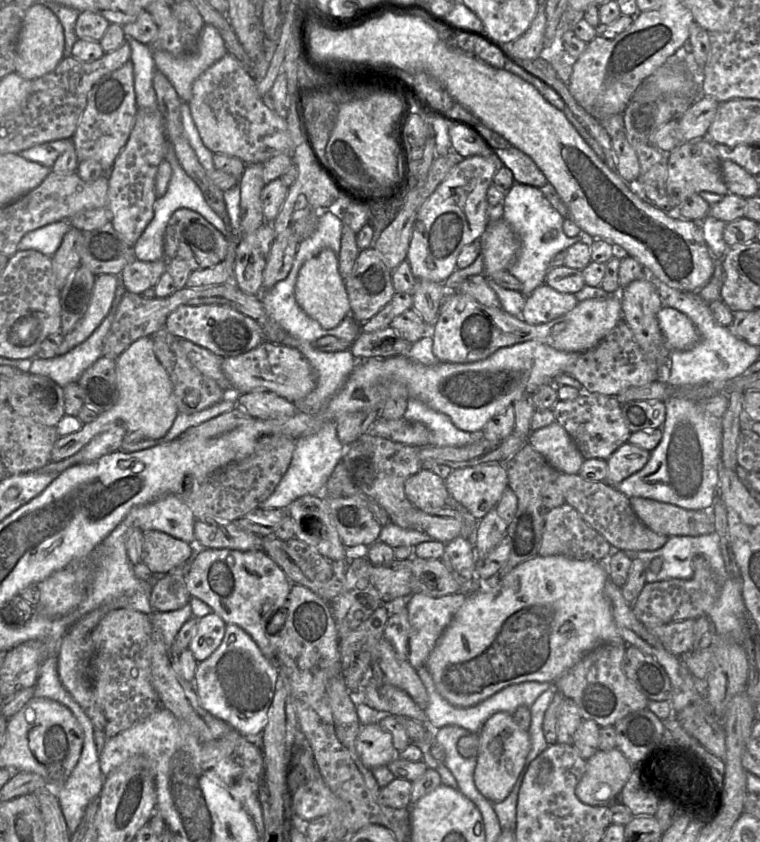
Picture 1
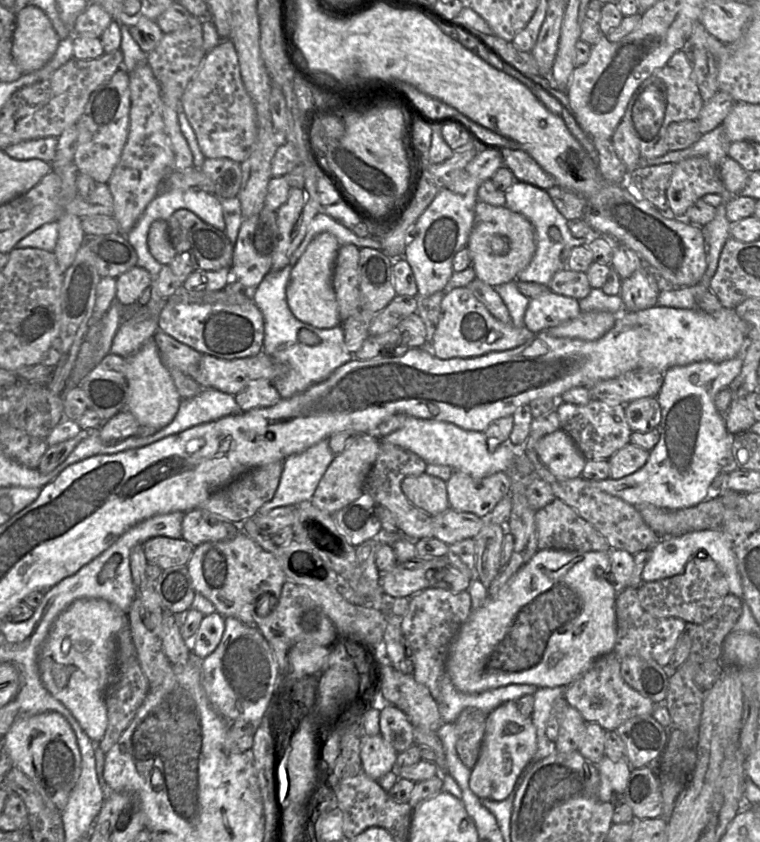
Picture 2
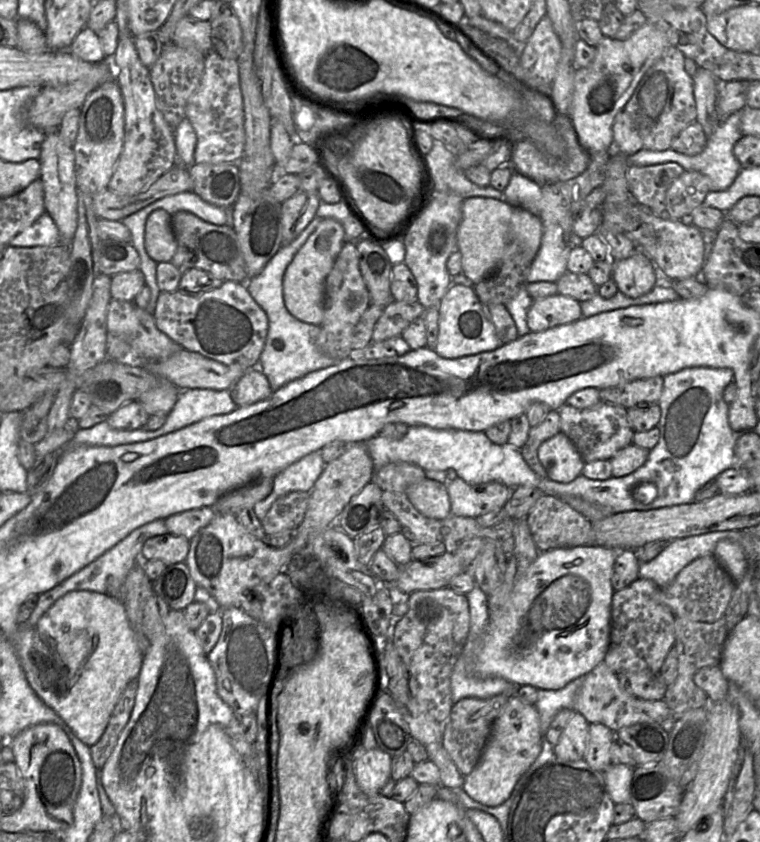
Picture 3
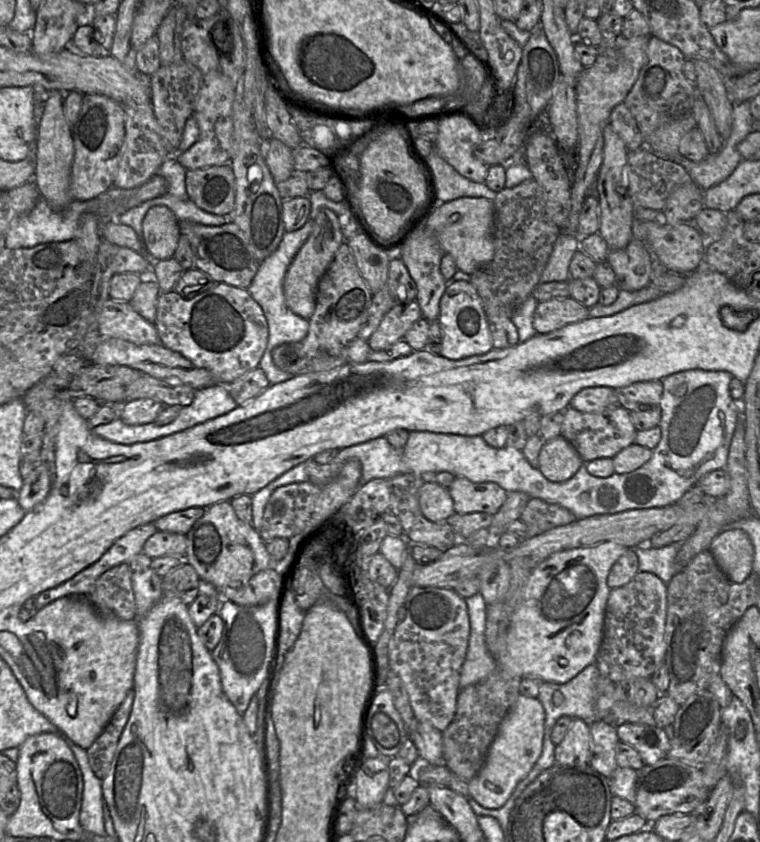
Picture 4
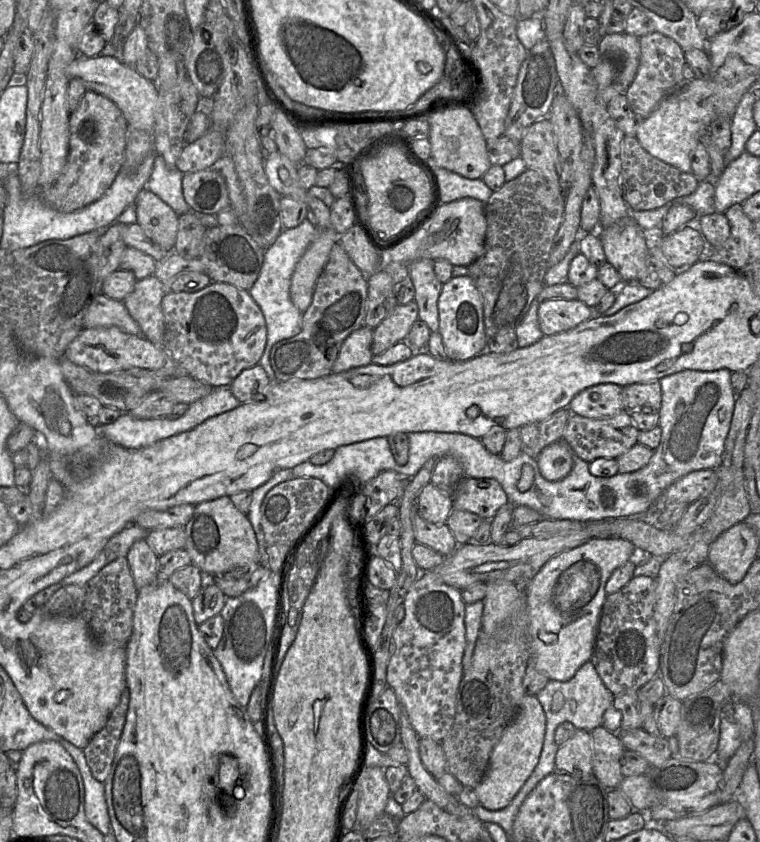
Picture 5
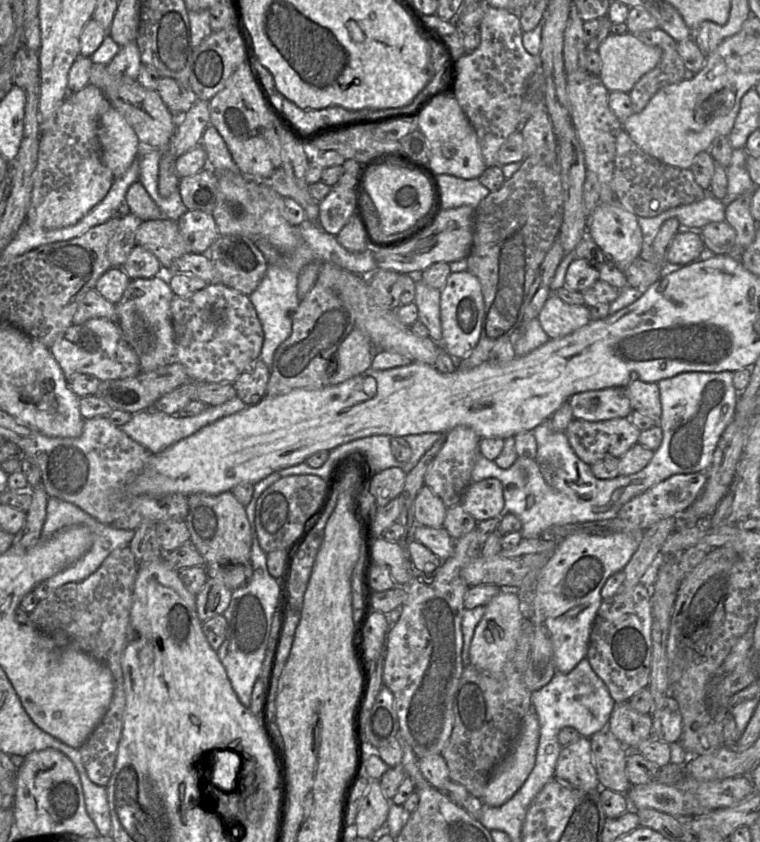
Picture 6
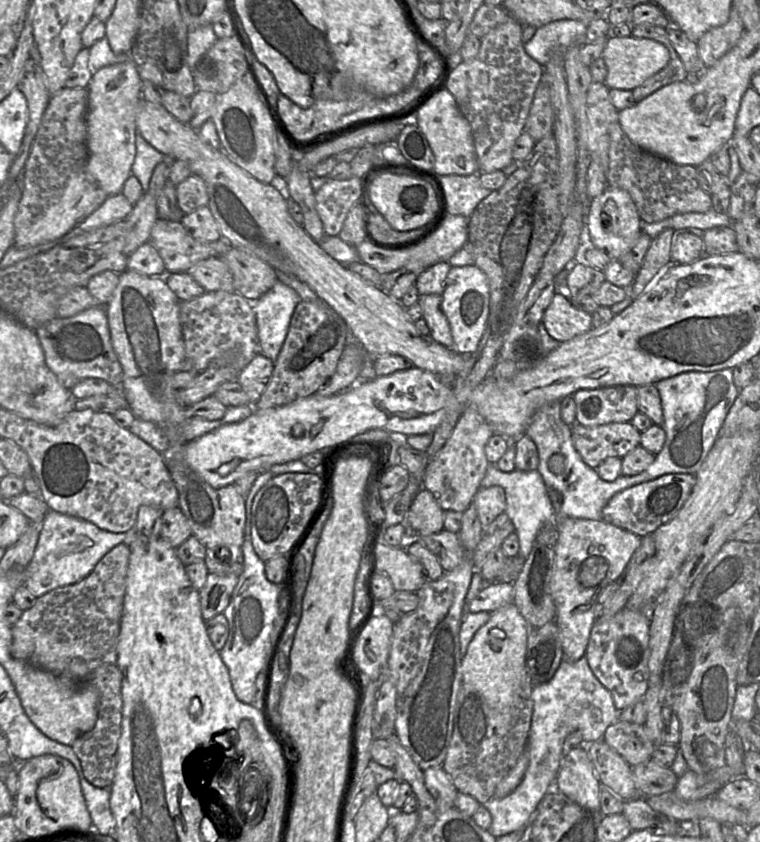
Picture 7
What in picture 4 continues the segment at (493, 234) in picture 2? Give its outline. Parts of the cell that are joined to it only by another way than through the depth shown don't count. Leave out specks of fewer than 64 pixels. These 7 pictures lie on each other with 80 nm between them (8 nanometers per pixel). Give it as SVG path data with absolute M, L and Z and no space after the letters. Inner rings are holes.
M461 197L439 203L426 220L425 227L436 237L444 254L454 258L458 270L472 275L494 257L494 217L493 201L483 197Z

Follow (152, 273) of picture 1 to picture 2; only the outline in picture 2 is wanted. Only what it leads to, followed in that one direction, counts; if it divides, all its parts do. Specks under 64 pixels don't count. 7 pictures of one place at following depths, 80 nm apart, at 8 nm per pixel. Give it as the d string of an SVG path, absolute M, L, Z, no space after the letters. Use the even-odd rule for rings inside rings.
M136 265L116 278L116 300L123 306L136 304L150 284L149 272Z

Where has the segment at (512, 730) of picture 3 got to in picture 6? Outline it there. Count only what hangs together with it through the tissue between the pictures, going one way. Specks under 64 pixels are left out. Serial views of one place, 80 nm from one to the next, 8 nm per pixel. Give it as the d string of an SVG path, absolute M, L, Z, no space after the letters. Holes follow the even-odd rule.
M531 708L511 751L491 774L481 799L484 804L500 807L523 786L535 766L539 732L538 716Z

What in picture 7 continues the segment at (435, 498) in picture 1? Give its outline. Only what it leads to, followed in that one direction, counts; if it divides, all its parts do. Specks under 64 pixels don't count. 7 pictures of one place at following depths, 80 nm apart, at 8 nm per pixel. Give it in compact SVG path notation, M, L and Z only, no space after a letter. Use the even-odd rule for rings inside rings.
M421 488L408 510L405 524L418 536L428 536L444 529L444 512L433 494Z

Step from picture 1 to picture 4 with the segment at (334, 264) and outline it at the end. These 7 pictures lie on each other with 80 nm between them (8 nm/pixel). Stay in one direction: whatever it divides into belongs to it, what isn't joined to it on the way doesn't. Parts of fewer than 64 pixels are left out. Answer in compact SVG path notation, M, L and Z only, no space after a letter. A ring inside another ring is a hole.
M322 208L316 216L312 233L294 257L284 278L285 301L293 313L307 320L311 318L315 311L318 283L344 241L338 215L331 209Z

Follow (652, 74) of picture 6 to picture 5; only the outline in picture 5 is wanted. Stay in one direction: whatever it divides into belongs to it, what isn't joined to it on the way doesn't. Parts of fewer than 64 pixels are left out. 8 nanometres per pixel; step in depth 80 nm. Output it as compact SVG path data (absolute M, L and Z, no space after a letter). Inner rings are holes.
M657 31L639 38L641 55L636 76L626 91L626 97L637 123L645 120L666 97L678 91L684 84L684 51L670 37Z

